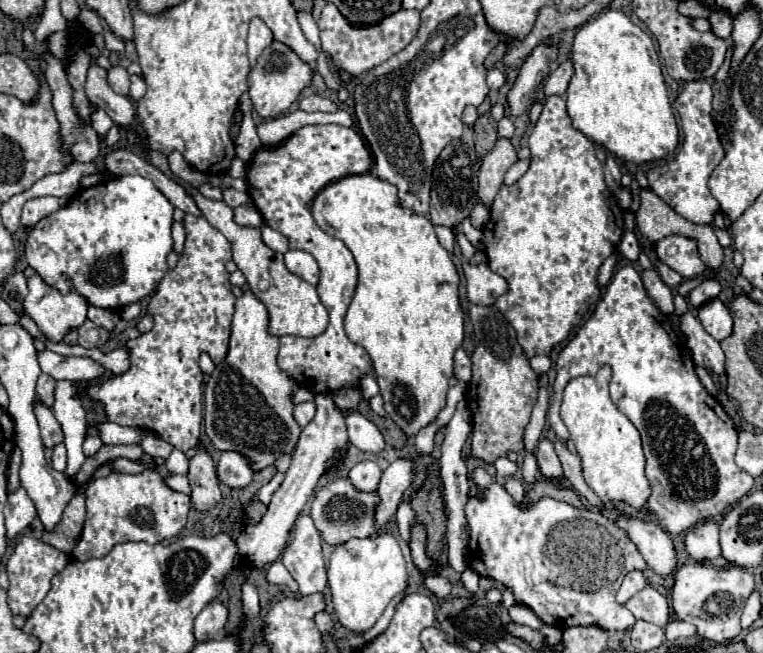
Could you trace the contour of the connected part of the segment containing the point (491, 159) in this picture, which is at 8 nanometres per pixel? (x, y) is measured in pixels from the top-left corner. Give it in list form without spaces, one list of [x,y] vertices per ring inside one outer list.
[[[498,140],[492,148],[490,154],[486,154],[482,158],[482,166],[480,166],[480,188],[478,188],[478,198],[480,202],[490,208],[492,206],[492,200],[496,196],[496,192],[500,190],[502,186],[502,180],[504,180],[504,174],[506,170],[516,162],[516,150],[514,146],[510,144],[510,140]]]

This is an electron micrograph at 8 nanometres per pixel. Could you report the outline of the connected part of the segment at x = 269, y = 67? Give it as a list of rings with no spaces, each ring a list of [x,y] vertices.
[[[274,40],[258,58],[258,64],[254,70],[250,70],[248,76],[248,84],[250,84],[250,98],[254,104],[254,110],[262,116],[262,118],[276,118],[282,112],[286,112],[290,108],[292,102],[296,102],[298,94],[310,86],[314,76],[314,66],[308,62],[302,62],[302,58],[288,48],[286,44]]]

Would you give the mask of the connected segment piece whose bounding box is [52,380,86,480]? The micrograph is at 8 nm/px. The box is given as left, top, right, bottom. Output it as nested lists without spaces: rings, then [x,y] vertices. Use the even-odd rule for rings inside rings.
[[[60,380],[56,386],[56,402],[54,402],[54,416],[62,426],[64,432],[64,446],[68,450],[68,464],[64,470],[64,476],[68,480],[74,480],[76,472],[84,464],[86,456],[82,452],[82,442],[86,436],[86,420],[84,420],[84,408],[78,398],[74,398],[76,386],[74,382]]]

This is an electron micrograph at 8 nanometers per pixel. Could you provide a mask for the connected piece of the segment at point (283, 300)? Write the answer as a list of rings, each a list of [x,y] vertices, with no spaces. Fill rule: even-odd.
[[[148,152],[146,154],[146,160],[150,164],[154,164],[156,168],[160,168],[166,176],[172,176],[178,184],[184,184],[188,188],[188,192],[194,196],[198,208],[202,210],[204,218],[210,222],[210,226],[214,226],[216,230],[220,230],[228,240],[232,240],[232,260],[236,262],[238,270],[246,276],[248,280],[248,286],[252,290],[252,294],[268,308],[268,316],[270,316],[270,324],[268,324],[268,332],[272,336],[286,336],[286,334],[292,334],[292,336],[318,336],[326,330],[328,326],[328,312],[326,308],[322,306],[320,298],[318,298],[318,292],[312,284],[304,282],[302,278],[294,276],[292,272],[286,270],[284,266],[284,256],[270,250],[262,238],[260,238],[260,230],[256,228],[246,228],[246,226],[238,226],[234,222],[234,212],[232,208],[226,204],[226,202],[216,202],[216,200],[208,200],[204,198],[194,186],[182,182],[180,178],[176,178],[170,168],[168,168],[168,158],[160,152]]]

